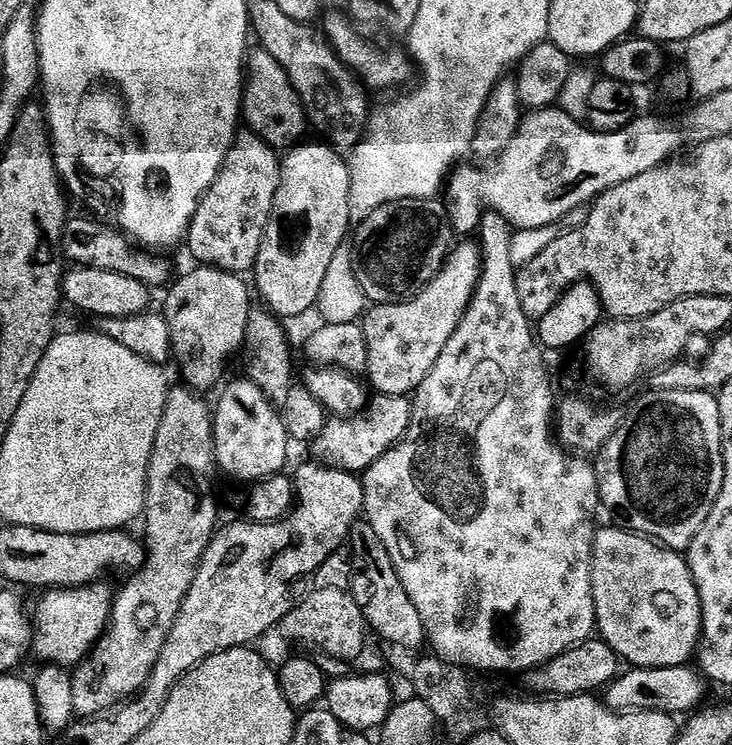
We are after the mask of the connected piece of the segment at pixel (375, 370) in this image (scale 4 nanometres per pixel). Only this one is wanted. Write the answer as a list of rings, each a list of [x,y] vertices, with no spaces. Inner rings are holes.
[[[457,243],[449,252],[442,270],[418,295],[397,304],[372,304],[365,311],[362,327],[366,334],[366,377],[367,383],[373,389],[376,387],[379,395],[411,397],[415,393],[464,316],[479,277],[480,251],[477,245]]]

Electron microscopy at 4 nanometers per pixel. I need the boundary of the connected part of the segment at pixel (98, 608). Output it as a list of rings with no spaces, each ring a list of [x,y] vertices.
[[[97,582],[83,588],[58,588],[43,593],[40,605],[34,608],[34,652],[44,662],[63,666],[75,666],[91,651],[93,644],[103,633],[110,615],[110,604],[104,601],[103,583]]]

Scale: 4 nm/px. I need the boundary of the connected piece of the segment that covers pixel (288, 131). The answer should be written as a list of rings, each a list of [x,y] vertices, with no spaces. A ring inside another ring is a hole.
[[[263,50],[253,51],[246,60],[242,120],[254,135],[262,137],[273,150],[291,150],[305,139],[306,117],[302,102],[286,70],[282,70],[282,66],[278,66],[278,62],[274,62],[274,58]]]

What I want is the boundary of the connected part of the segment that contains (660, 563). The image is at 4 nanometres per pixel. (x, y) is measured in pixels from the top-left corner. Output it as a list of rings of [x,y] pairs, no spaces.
[[[619,526],[604,528],[596,537],[590,540],[590,559],[588,560],[588,580],[592,584],[592,602],[594,614],[596,615],[595,631],[599,639],[605,640],[621,661],[637,668],[679,668],[685,665],[688,655],[693,655],[697,649],[698,639],[702,634],[700,626],[700,593],[696,583],[692,581],[692,574],[688,571],[687,559],[679,551],[661,546],[657,541],[641,536],[637,533],[627,531]]]

